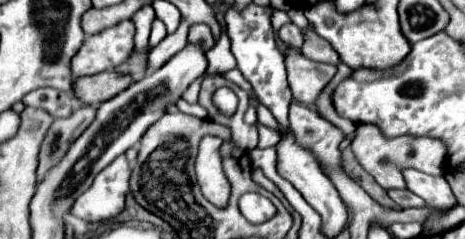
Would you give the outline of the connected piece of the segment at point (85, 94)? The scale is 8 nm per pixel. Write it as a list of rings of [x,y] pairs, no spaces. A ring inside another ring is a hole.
[[[104,71],[92,77],[76,77],[74,99],[78,99],[82,105],[100,105],[118,95],[130,83],[132,79],[128,75],[120,75],[116,71]]]

